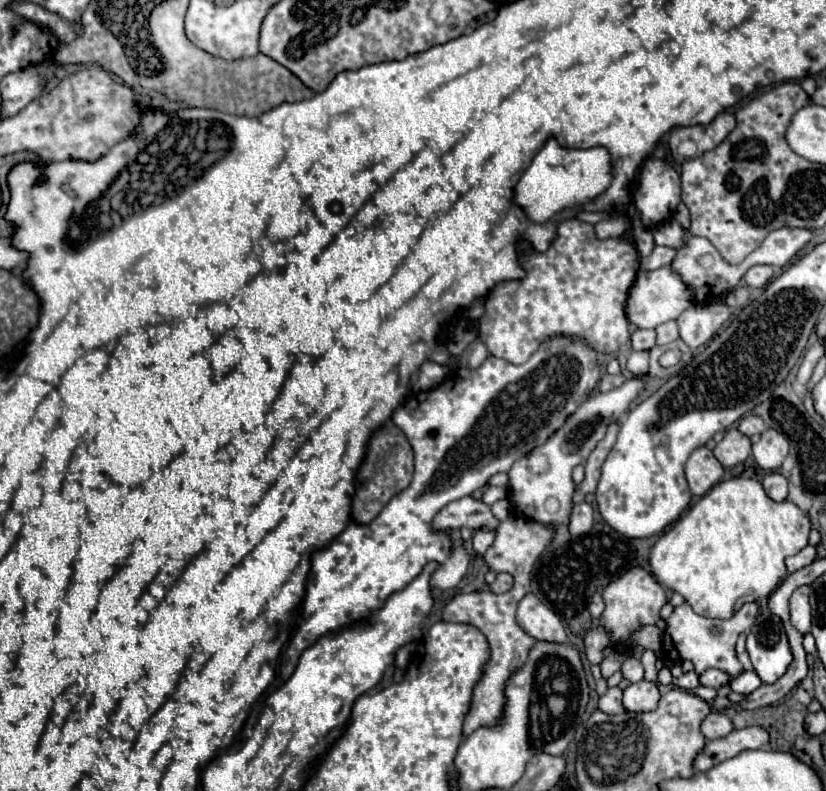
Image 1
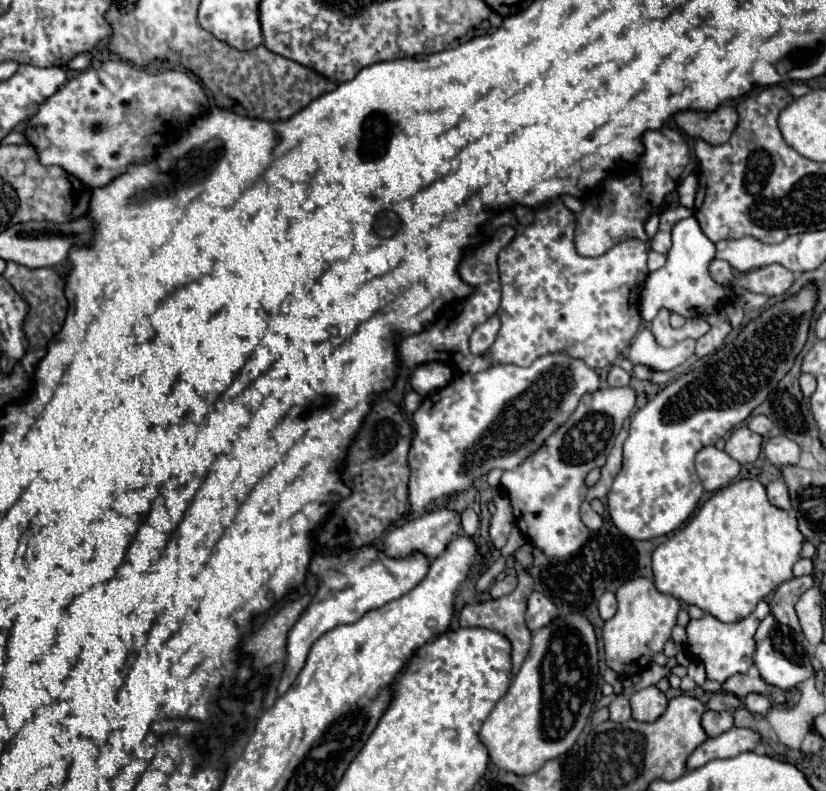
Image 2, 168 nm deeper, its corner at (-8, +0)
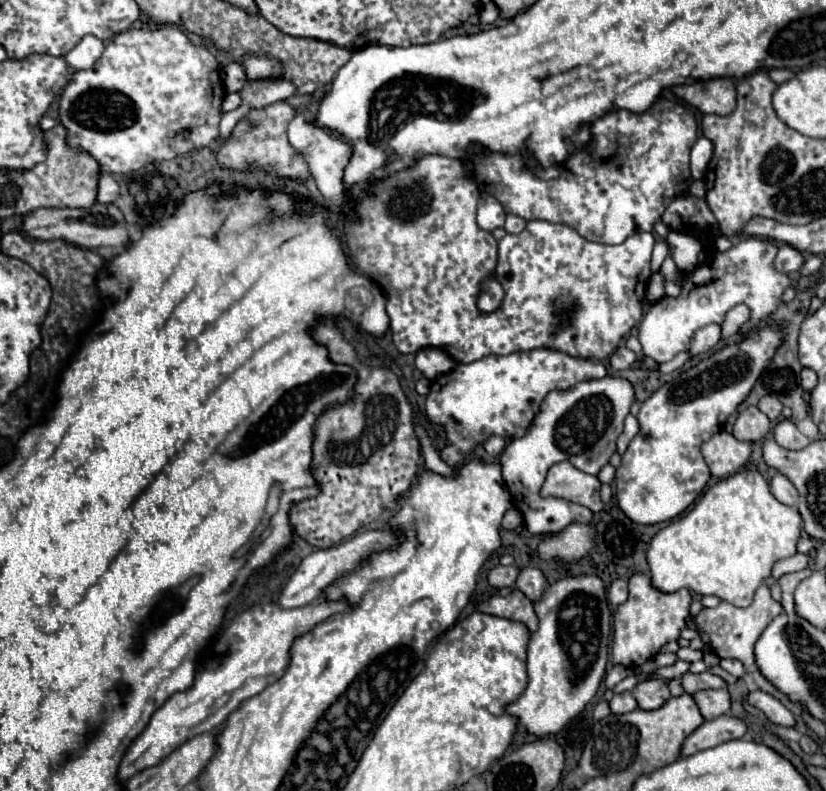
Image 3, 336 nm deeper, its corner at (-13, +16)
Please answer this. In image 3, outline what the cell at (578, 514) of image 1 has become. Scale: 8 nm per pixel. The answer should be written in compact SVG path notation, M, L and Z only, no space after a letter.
M558 462L548 470L546 482L542 486L542 496L558 496L578 502L590 508L594 514L602 510L600 480L576 470L568 462Z

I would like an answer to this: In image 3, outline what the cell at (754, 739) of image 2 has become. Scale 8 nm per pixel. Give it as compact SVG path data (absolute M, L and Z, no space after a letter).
M718 716L710 722L700 724L682 744L682 756L692 756L694 752L714 748L726 740L744 738L748 732L746 724L736 716Z

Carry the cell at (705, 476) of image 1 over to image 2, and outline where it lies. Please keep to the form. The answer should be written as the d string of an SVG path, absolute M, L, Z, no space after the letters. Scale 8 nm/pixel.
M707 446L695 456L697 476L707 492L715 492L737 478L741 464L715 446Z

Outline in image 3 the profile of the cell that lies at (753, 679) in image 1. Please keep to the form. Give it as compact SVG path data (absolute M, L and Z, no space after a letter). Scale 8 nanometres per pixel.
M758 690L758 692L748 694L748 704L762 710L772 724L778 724L778 726L784 726L784 728L794 728L796 726L794 714L780 700L776 700L774 696L770 696L766 692Z

